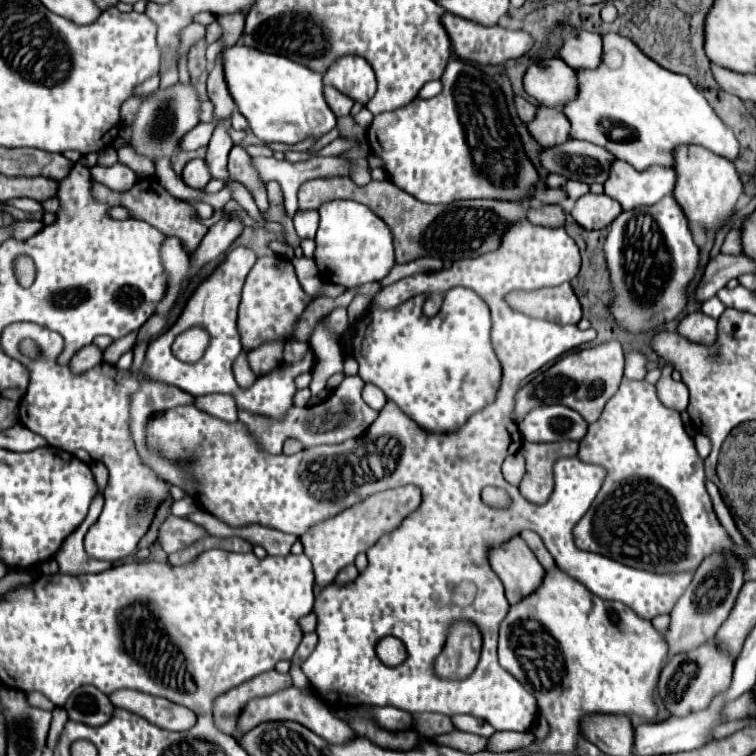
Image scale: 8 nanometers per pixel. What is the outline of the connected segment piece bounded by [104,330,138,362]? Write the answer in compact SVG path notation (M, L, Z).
M138 330L122 337L122 340L112 342L112 344L104 350L104 362L118 362L118 358L120 358L124 352L128 352L130 348L133 348L137 334Z

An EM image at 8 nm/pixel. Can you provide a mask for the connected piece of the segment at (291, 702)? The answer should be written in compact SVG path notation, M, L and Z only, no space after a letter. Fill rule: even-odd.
M290 686L286 690L280 690L280 692L274 692L270 696L262 696L262 698L252 698L240 712L238 716L238 730L240 732L248 732L252 730L254 726L258 726L260 722L268 722L268 720L296 720L300 724L304 724L306 728L310 728L314 734L322 736L324 740L328 740L330 744L342 744L350 738L354 738L356 734L352 732L352 728L342 722L340 718L336 718L328 708L326 704L314 696L314 692L310 688L296 688L296 686Z

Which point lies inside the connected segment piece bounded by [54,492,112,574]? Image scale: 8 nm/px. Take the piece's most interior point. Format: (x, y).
(72, 558)

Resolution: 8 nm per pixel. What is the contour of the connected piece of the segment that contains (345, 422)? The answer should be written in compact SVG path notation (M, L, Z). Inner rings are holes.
M344 376L342 384L320 404L312 408L288 408L288 412L276 422L274 418L258 416L248 410L238 410L238 419L248 426L248 430L258 438L258 442L264 446L266 452L278 454L278 440L282 438L296 438L304 444L304 448L318 446L318 444L340 444L348 438L362 436L368 426L376 420L378 412L368 408L368 404L362 400L362 378L360 376Z

